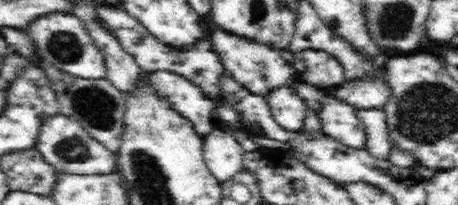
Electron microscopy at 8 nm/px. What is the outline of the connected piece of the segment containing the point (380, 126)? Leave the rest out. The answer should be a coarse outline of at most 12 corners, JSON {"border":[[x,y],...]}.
{"border":[[356,111],[367,126],[366,150],[388,158],[391,140],[386,114]]}

